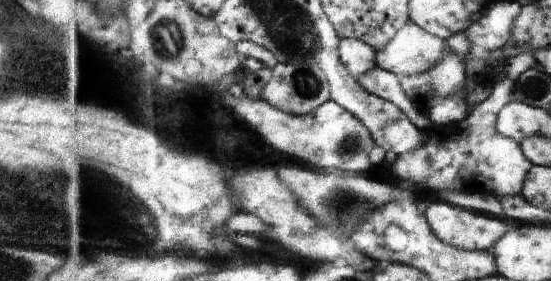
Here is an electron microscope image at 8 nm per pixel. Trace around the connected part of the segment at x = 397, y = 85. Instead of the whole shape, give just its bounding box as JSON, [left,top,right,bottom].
[361,68,431,130]

